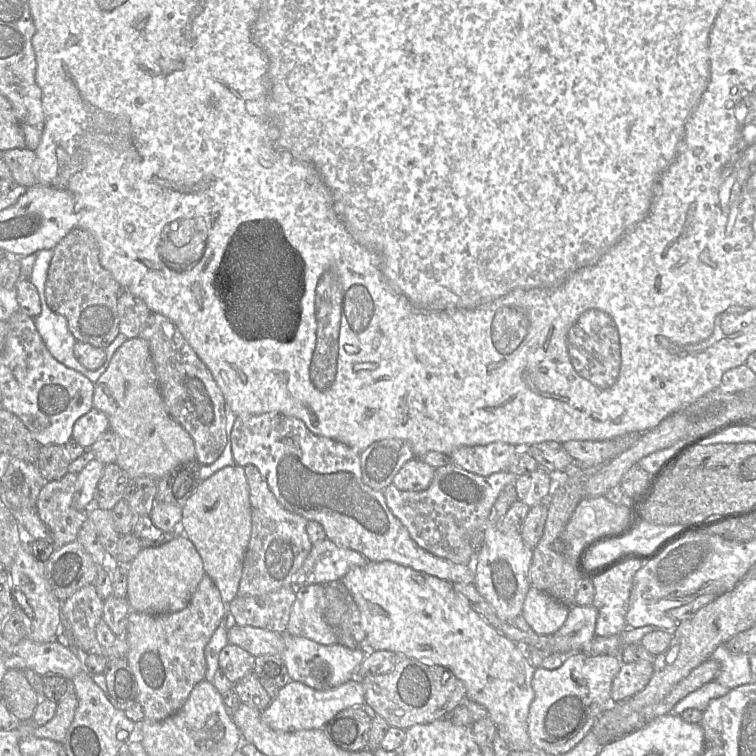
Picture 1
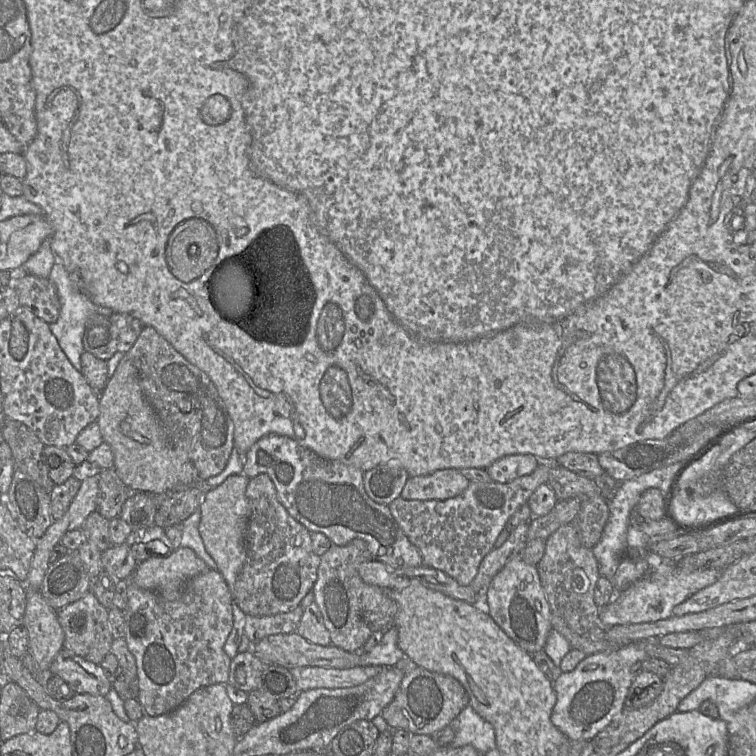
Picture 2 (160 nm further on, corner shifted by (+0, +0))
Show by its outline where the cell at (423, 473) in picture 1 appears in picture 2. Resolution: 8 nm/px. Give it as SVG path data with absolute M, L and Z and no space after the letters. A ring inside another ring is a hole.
M446 468L409 477L401 497L407 500L446 500L464 492L470 481L459 470Z

